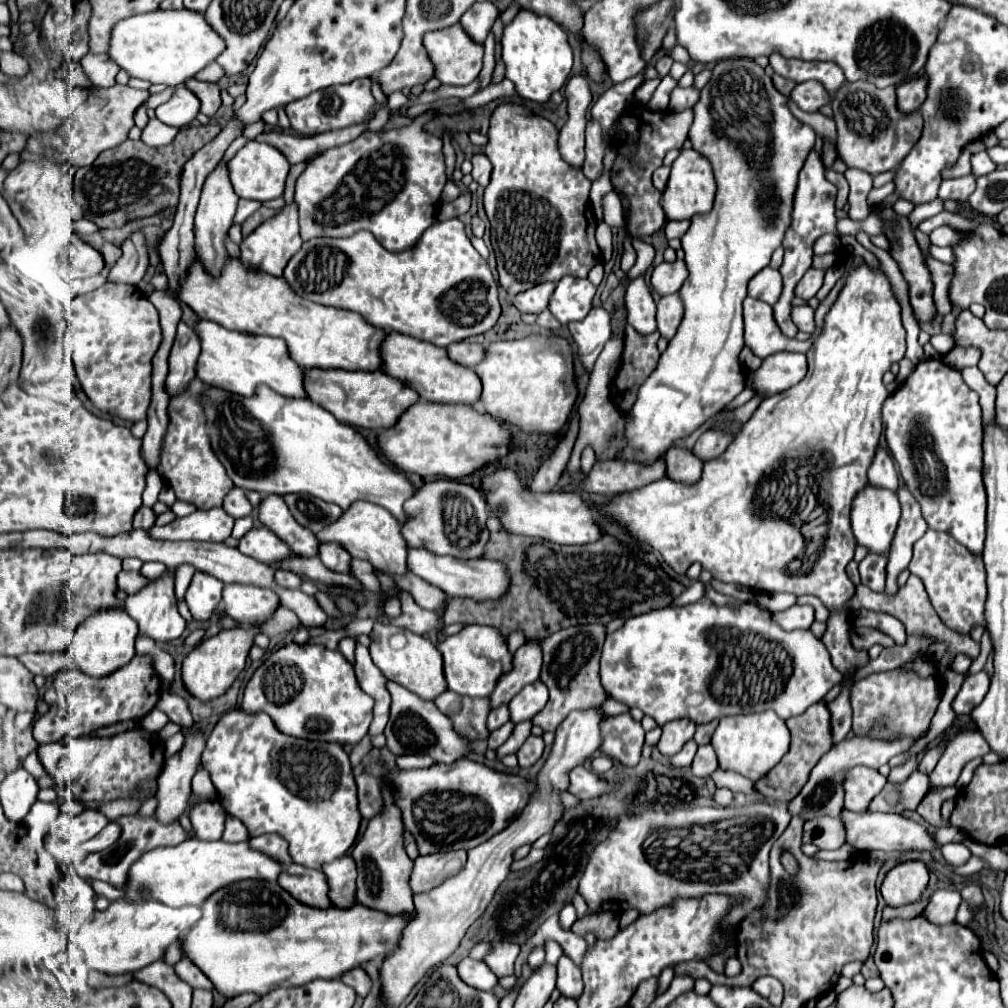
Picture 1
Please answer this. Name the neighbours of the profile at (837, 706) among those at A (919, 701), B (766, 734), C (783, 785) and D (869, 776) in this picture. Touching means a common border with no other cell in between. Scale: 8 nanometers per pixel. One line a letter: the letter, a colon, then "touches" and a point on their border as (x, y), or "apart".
A: touches (850, 705)
B: apart
C: touches (830, 722)
D: apart

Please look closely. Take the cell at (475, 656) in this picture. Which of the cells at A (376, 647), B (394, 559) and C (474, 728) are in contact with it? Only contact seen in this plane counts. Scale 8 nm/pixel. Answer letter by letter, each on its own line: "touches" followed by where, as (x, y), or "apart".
A: touches (442, 666)
B: apart
C: touches (466, 695)

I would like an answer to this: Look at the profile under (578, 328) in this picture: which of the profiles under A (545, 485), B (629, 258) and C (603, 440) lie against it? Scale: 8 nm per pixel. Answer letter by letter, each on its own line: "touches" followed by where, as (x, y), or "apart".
A: apart
B: apart
C: touches (599, 354)

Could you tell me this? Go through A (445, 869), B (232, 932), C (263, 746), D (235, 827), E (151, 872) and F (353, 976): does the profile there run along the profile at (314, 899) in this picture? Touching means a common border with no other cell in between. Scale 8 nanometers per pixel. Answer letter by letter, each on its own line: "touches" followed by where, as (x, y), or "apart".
A: apart
B: touches (298, 899)
C: touches (305, 865)
D: apart
E: touches (281, 872)
F: apart

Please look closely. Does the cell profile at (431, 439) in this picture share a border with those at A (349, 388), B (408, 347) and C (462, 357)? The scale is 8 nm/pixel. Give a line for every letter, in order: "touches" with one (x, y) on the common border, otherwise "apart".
A: touches (401, 416)
B: touches (447, 403)
C: apart

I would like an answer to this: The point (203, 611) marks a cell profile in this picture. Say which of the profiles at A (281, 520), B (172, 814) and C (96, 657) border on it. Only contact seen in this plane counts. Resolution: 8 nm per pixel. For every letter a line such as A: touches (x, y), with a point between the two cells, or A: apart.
A: apart
B: apart
C: apart

